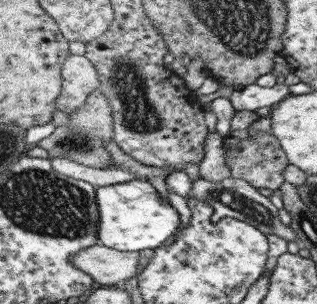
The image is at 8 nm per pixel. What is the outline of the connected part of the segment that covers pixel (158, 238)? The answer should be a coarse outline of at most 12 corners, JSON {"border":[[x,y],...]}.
{"border":[[147,181],[95,188],[97,244],[162,246],[178,213]]}

